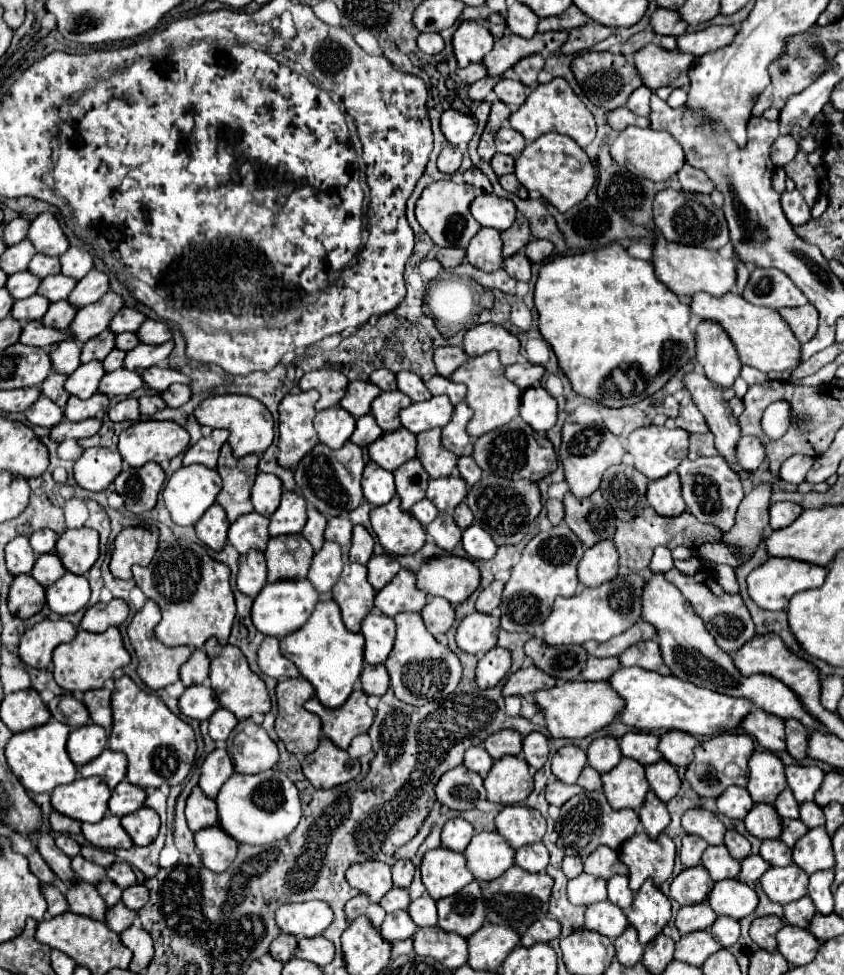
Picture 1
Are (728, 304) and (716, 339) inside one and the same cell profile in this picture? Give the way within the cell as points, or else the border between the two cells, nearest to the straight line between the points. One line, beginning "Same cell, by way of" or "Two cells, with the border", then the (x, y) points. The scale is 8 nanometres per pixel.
Two cells, with the border (702, 320), (717, 323), (718, 326), (722, 327), (722, 330), (725, 330), (730, 342), (733, 342), (734, 350), (737, 350), (742, 366)

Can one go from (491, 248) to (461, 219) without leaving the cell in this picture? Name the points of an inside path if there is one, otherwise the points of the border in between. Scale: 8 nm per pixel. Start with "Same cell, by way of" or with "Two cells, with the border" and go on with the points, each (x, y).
Two cells, with the border (465, 250), (467, 248), (467, 245), (469, 244), (469, 241), (479, 232), (479, 229), (481, 229), (482, 226)

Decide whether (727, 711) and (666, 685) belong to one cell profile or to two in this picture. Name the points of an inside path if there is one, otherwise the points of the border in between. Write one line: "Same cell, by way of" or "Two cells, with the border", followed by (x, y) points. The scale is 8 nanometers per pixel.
Same cell, by way of (697, 705)

